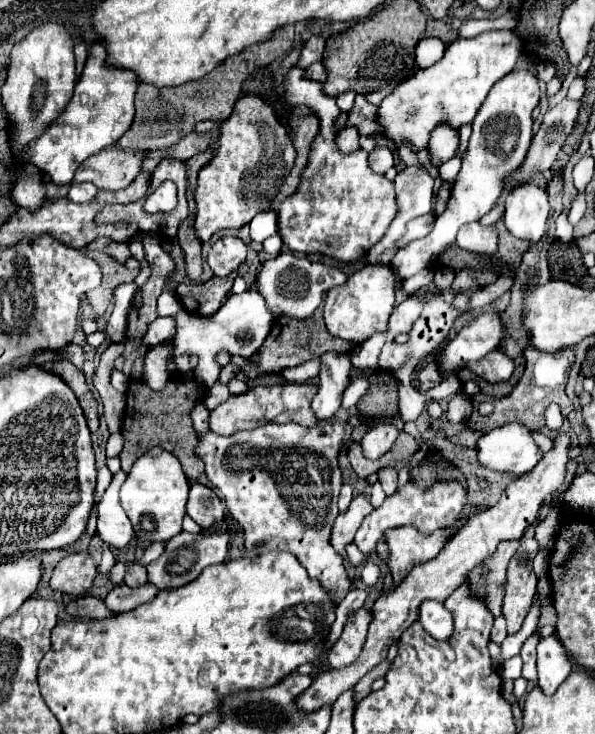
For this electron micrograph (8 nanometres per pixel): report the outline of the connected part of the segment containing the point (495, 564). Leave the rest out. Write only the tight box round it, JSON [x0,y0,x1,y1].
[470,542,518,616]

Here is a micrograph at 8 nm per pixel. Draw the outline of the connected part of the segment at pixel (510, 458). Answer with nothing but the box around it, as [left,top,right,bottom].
[478,424,542,474]

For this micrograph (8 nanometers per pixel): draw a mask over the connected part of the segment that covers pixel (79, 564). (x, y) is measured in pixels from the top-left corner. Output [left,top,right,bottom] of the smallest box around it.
[50,552,96,596]

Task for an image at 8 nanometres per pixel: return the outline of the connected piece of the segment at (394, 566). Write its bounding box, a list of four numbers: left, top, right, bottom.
[382,526,452,584]

